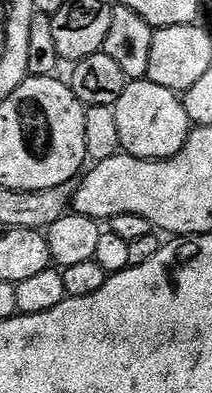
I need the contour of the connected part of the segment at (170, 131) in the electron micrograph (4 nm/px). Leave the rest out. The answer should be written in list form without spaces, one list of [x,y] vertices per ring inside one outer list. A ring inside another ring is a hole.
[[[148,78],[128,81],[112,109],[124,155],[140,160],[170,160],[189,141],[191,125],[184,99],[163,86],[155,86]]]

